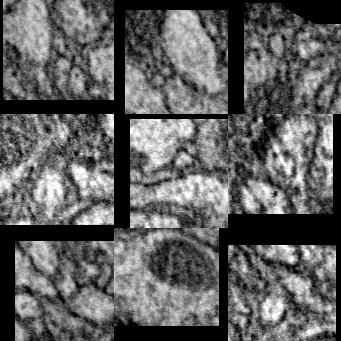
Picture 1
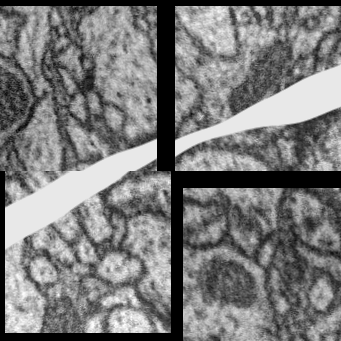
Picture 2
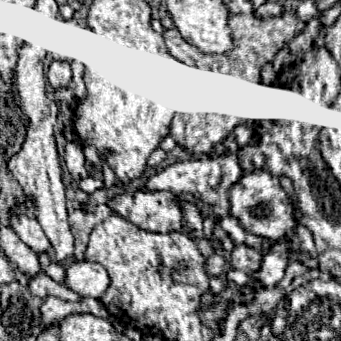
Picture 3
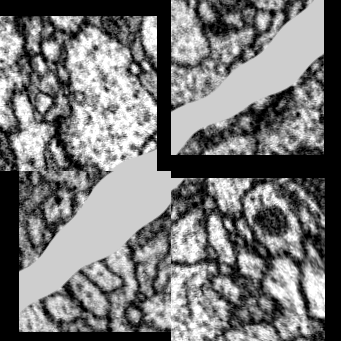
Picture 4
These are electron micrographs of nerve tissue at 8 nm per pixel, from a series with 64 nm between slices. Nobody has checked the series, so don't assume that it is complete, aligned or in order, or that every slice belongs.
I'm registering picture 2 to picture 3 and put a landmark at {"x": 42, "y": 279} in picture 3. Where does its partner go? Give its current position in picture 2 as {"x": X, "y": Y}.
{"x": 82, "y": 275}

